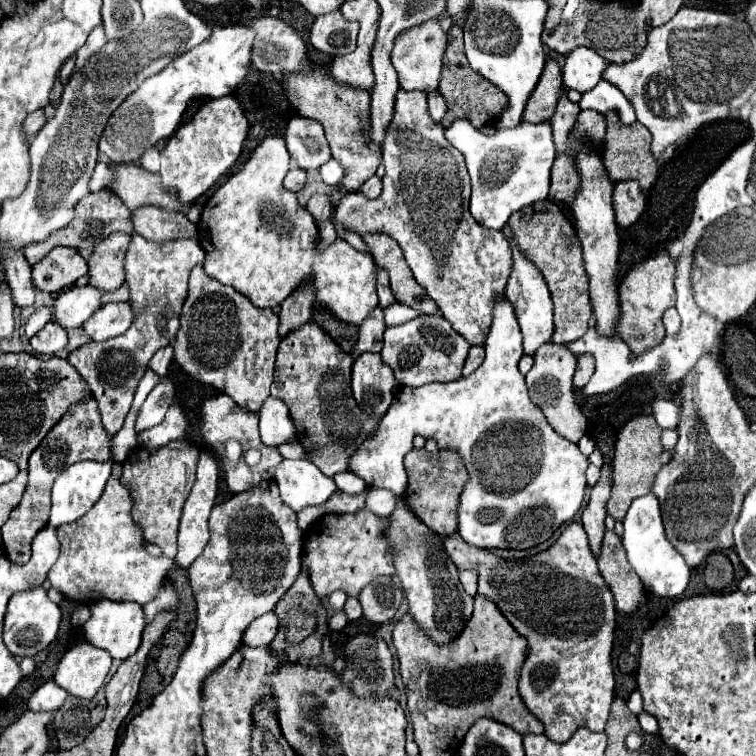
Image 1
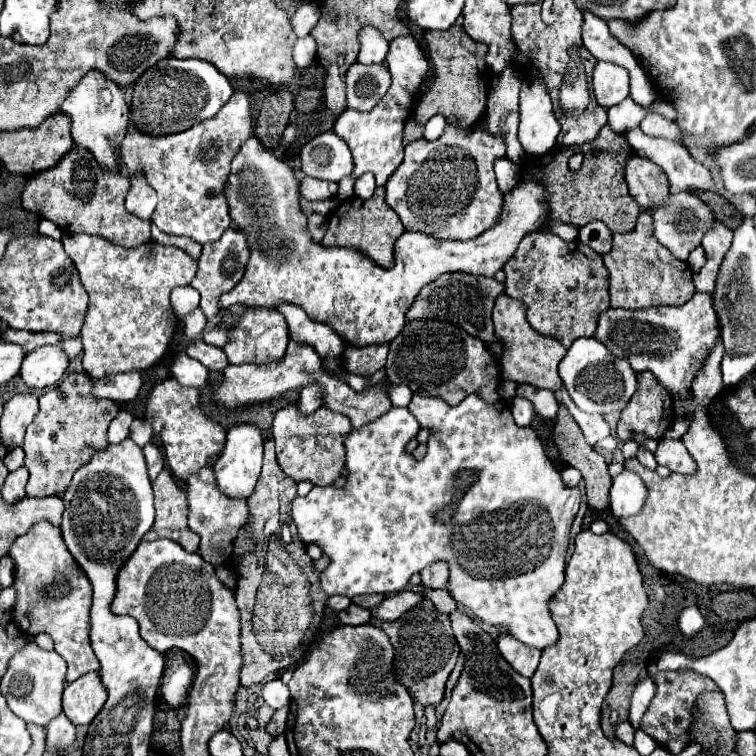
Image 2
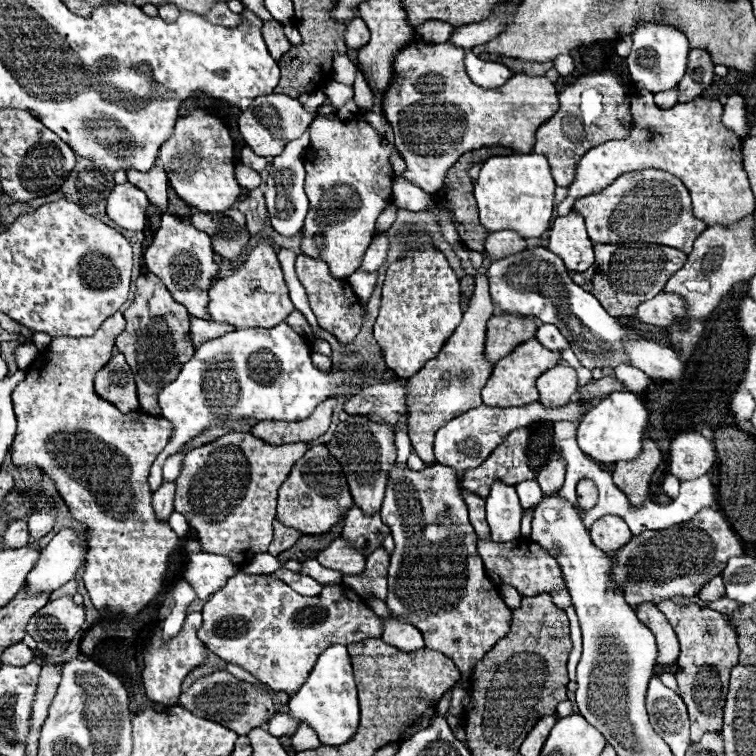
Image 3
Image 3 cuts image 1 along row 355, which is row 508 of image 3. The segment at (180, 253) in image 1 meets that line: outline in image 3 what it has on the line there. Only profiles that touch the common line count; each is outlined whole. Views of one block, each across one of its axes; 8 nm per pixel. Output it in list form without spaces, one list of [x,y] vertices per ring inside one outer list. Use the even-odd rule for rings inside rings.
[[[116,312],[114,316],[110,316],[98,330],[94,336],[88,336],[88,338],[68,338],[68,336],[60,336],[60,338],[52,338],[52,344],[40,352],[36,356],[36,360],[30,364],[30,368],[26,370],[26,378],[14,388],[12,392],[12,402],[14,402],[14,412],[16,412],[16,420],[18,420],[18,428],[16,428],[16,438],[14,438],[14,444],[10,448],[12,452],[12,462],[16,468],[26,468],[26,470],[40,470],[44,474],[48,474],[54,484],[56,484],[56,490],[58,494],[66,500],[72,516],[86,524],[86,532],[88,532],[88,554],[86,554],[86,570],[84,570],[84,576],[82,576],[82,582],[88,590],[88,596],[94,604],[94,608],[102,614],[102,616],[118,616],[118,614],[124,614],[124,616],[136,616],[140,610],[146,608],[146,604],[150,600],[154,600],[160,590],[162,590],[162,584],[164,584],[164,576],[166,576],[166,570],[168,570],[168,564],[170,564],[170,556],[174,554],[174,550],[178,548],[178,536],[172,532],[170,524],[168,522],[162,522],[156,518],[156,512],[152,508],[152,492],[148,488],[148,474],[150,474],[150,466],[152,462],[156,460],[156,456],[160,454],[160,450],[168,444],[166,440],[170,440],[172,436],[172,424],[166,420],[166,418],[160,418],[160,416],[150,416],[150,414],[144,414],[144,412],[128,412],[128,414],[122,414],[114,404],[102,400],[100,396],[96,396],[94,392],[94,374],[104,368],[104,364],[108,364],[108,360],[112,358],[112,352],[114,352],[114,340],[116,336],[120,336],[120,332],[124,332],[126,328],[126,320],[120,312]]]

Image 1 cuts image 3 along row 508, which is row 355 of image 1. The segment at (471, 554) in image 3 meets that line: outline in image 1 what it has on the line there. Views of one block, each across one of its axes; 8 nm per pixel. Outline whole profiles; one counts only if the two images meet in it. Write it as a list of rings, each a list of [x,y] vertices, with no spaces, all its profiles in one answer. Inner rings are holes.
[[[420,316],[402,326],[390,326],[384,332],[382,362],[394,370],[402,386],[422,386],[428,382],[452,382],[462,376],[462,366],[470,344],[452,328],[444,316]]]

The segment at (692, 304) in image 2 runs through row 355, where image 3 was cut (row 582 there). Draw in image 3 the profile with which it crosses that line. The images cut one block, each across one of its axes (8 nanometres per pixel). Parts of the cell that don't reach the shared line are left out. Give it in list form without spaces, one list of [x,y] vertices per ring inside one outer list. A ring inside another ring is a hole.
[[[704,508],[690,522],[676,524],[662,532],[642,532],[640,536],[632,536],[632,540],[614,554],[612,580],[616,586],[622,586],[622,596],[632,610],[660,598],[692,598],[704,584],[708,584],[708,580],[712,580],[712,576],[722,574],[724,564],[732,556],[740,556],[742,552],[742,542],[732,532],[726,518],[714,508]]]

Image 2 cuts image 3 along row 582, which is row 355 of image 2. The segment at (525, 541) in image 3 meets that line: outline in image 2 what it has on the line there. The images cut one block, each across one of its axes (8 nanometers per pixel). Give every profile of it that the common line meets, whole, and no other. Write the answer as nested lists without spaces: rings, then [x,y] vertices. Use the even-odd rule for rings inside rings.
[[[501,294],[496,298],[492,320],[494,320],[496,336],[502,342],[508,342],[508,354],[504,354],[500,360],[504,380],[512,380],[518,384],[524,382],[524,384],[532,384],[536,388],[546,388],[552,392],[560,390],[562,380],[558,376],[558,364],[566,356],[566,348],[556,338],[542,336],[536,330],[532,330],[532,326],[528,326],[522,302],[512,300],[506,294]]]

